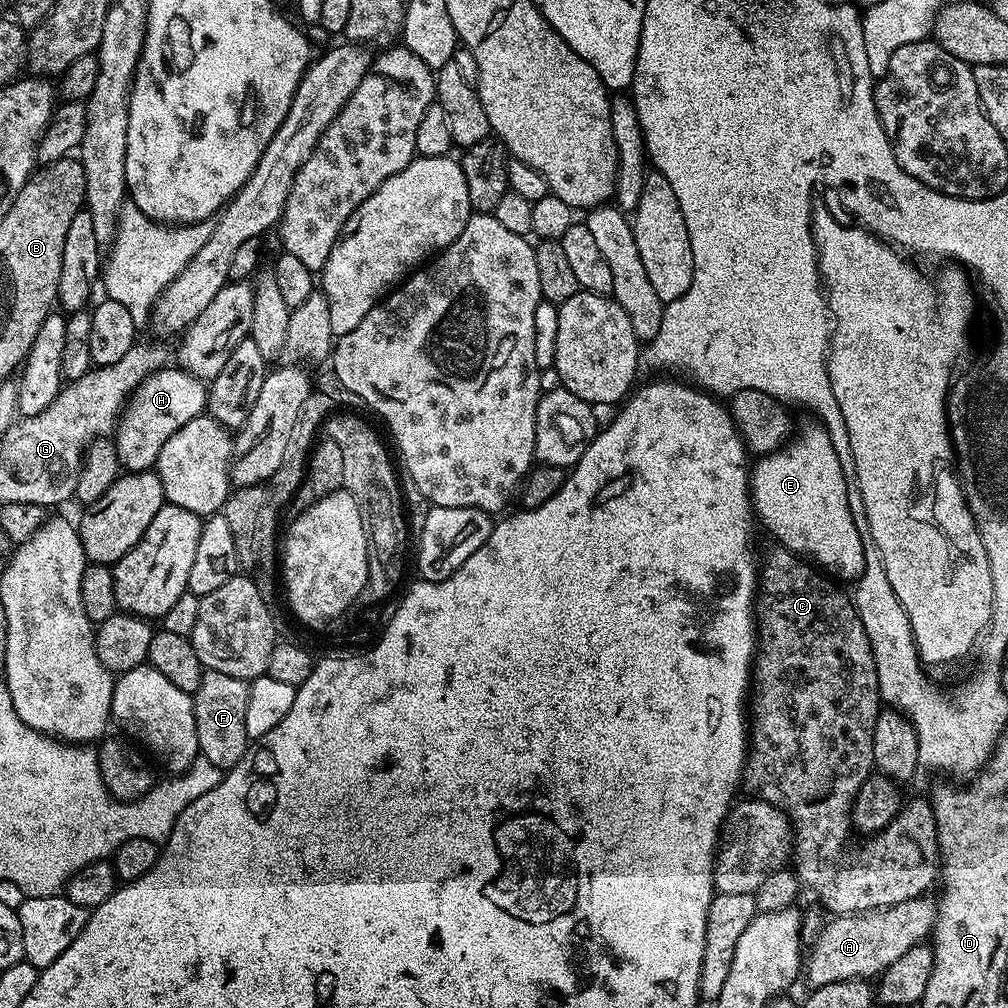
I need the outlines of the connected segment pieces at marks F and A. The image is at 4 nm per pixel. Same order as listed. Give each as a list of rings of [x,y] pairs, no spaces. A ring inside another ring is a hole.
[[[205,671],[202,682],[198,682],[198,690],[191,693],[200,755],[214,762],[214,766],[221,770],[235,766],[249,750],[250,741],[246,734],[247,697],[248,684],[245,681],[230,678],[230,674],[210,671]]]
[[[925,894],[918,898],[910,898],[910,902],[898,902],[889,908],[879,908],[876,912],[855,912],[852,916],[832,916],[820,929],[814,943],[812,954],[806,958],[806,976],[812,988],[830,986],[830,982],[846,982],[847,980],[865,980],[879,977],[891,964],[898,962],[906,950],[925,943],[931,937],[936,926],[937,897]]]

